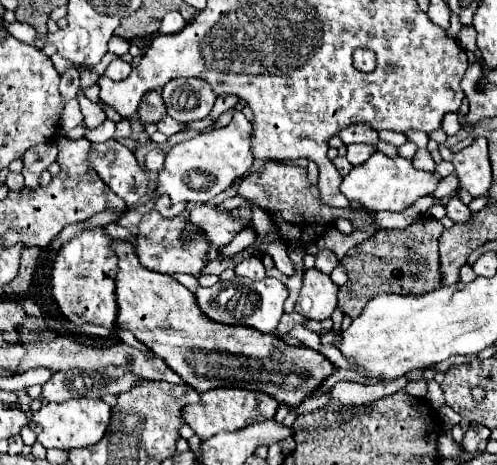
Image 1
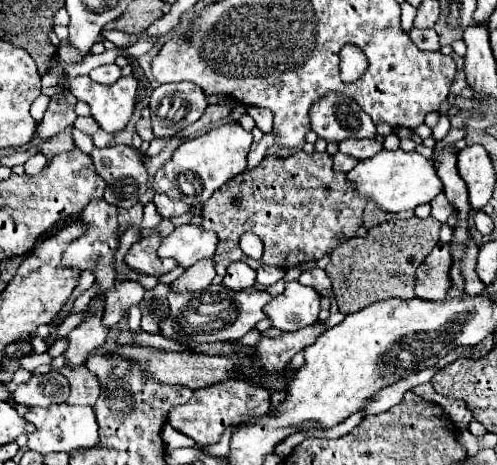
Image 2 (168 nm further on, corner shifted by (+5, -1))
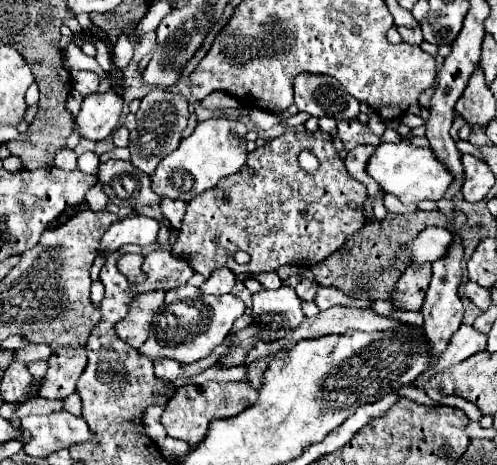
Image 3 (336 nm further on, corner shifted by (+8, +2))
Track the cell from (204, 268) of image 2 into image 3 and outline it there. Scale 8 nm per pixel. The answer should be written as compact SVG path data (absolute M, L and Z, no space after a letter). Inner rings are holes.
M158 289L156 293L140 293L132 301L130 313L120 323L116 323L118 337L122 337L132 347L140 347L148 339L154 309L164 305L166 293L168 291L164 291L164 289Z

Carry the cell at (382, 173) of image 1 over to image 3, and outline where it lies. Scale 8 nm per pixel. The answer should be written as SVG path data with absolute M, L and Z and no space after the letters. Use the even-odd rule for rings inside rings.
M380 143L374 155L368 159L366 173L374 177L380 187L398 197L402 203L420 203L426 199L442 199L448 185L452 183L452 175L442 167L442 163L432 155L430 147L414 147L412 143Z

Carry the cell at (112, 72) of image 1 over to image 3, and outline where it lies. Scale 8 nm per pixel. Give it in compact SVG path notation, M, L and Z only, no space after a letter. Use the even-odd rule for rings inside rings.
M76 71L72 73L72 87L82 93L82 95L88 95L88 93L94 93L100 85L100 77L92 71Z

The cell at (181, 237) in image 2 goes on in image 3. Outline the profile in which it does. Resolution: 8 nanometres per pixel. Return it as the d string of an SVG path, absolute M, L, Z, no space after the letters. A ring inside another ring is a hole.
M156 247L144 257L144 273L148 279L142 285L132 285L128 291L134 295L152 289L176 289L196 273L184 257L176 257L170 247Z

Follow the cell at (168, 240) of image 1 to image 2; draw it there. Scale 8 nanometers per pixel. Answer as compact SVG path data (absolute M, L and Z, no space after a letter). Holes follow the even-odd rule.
M153 234L149 238L143 238L139 242L135 242L129 252L125 254L125 264L141 274L149 274L149 276L161 276L167 274L169 270L173 270L175 262L173 260L159 260L157 258L157 248L161 244L161 236Z

